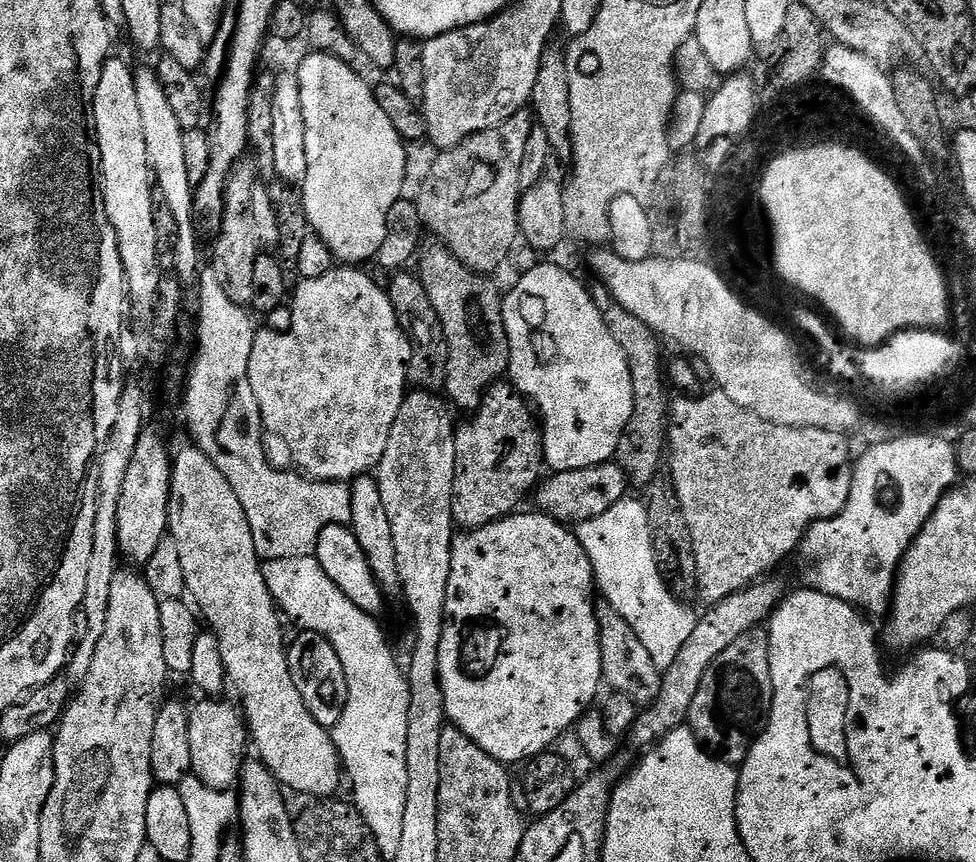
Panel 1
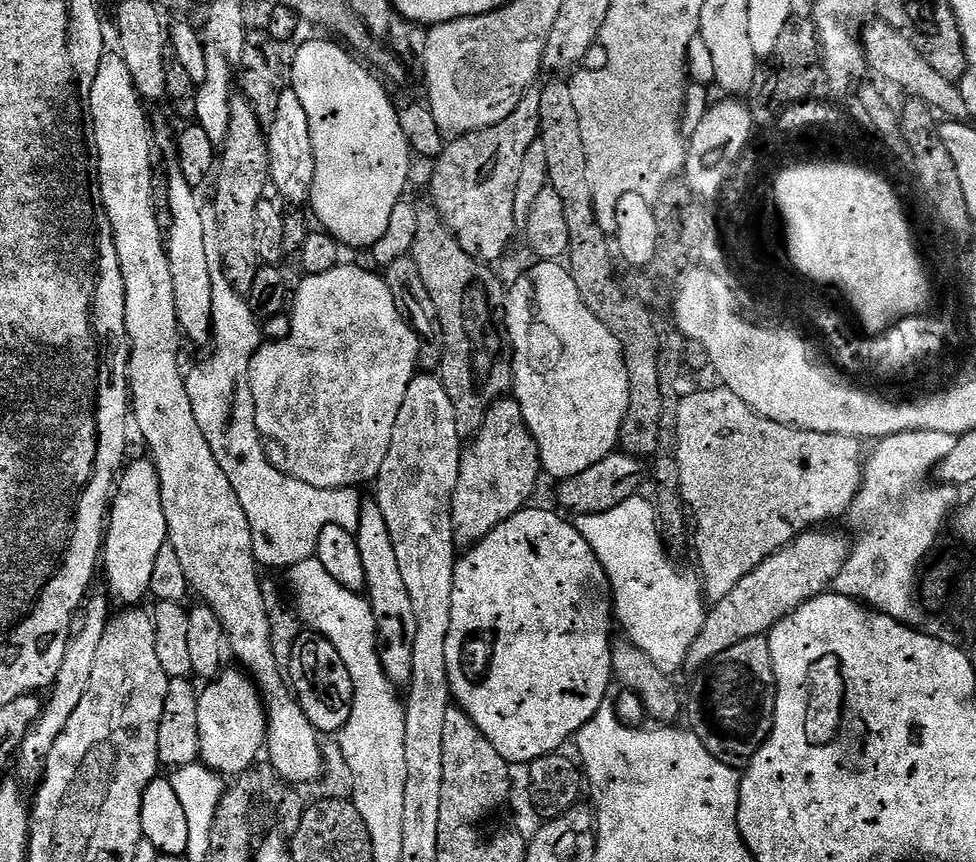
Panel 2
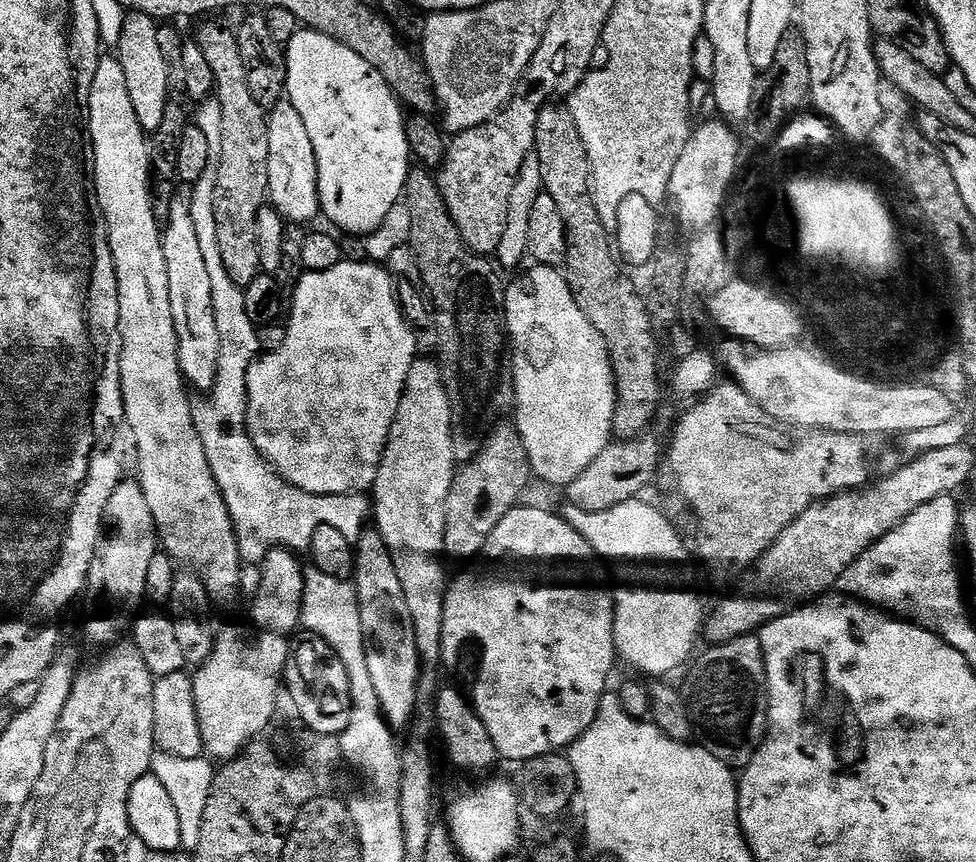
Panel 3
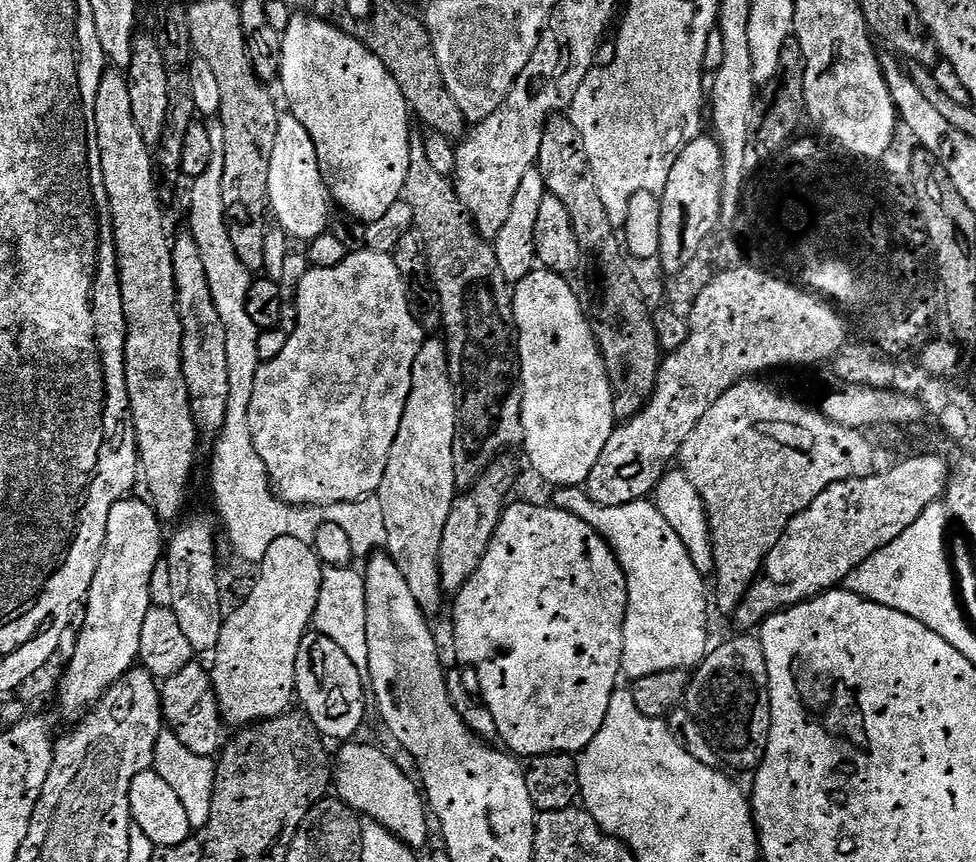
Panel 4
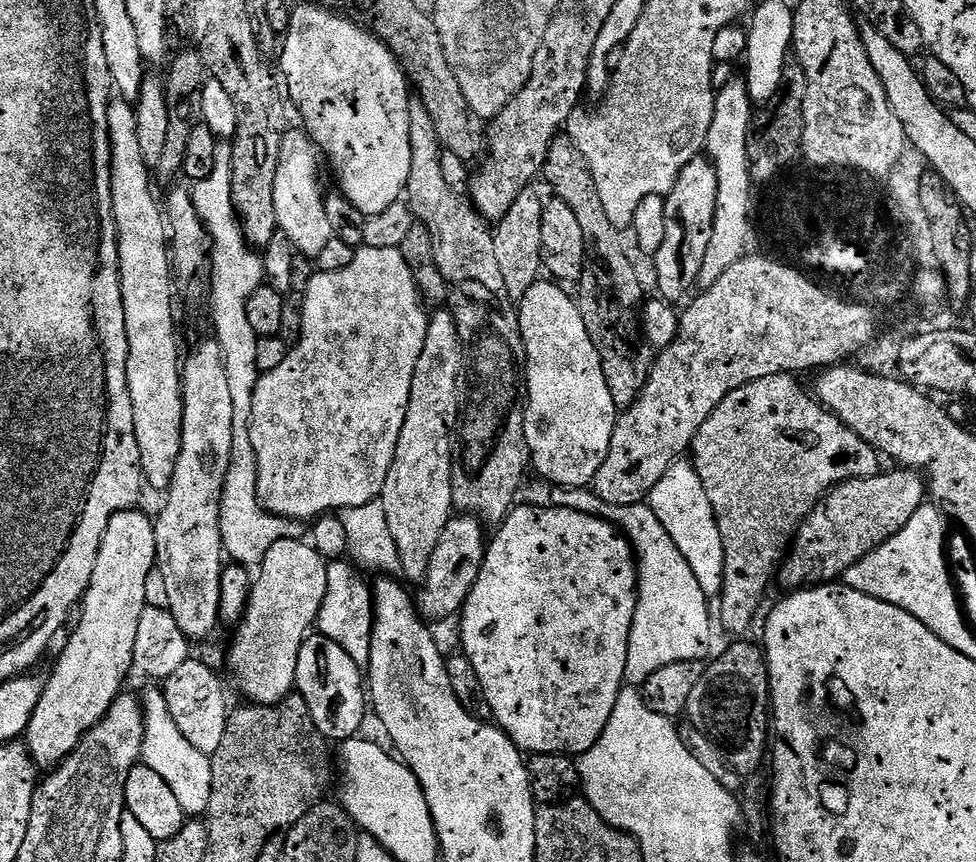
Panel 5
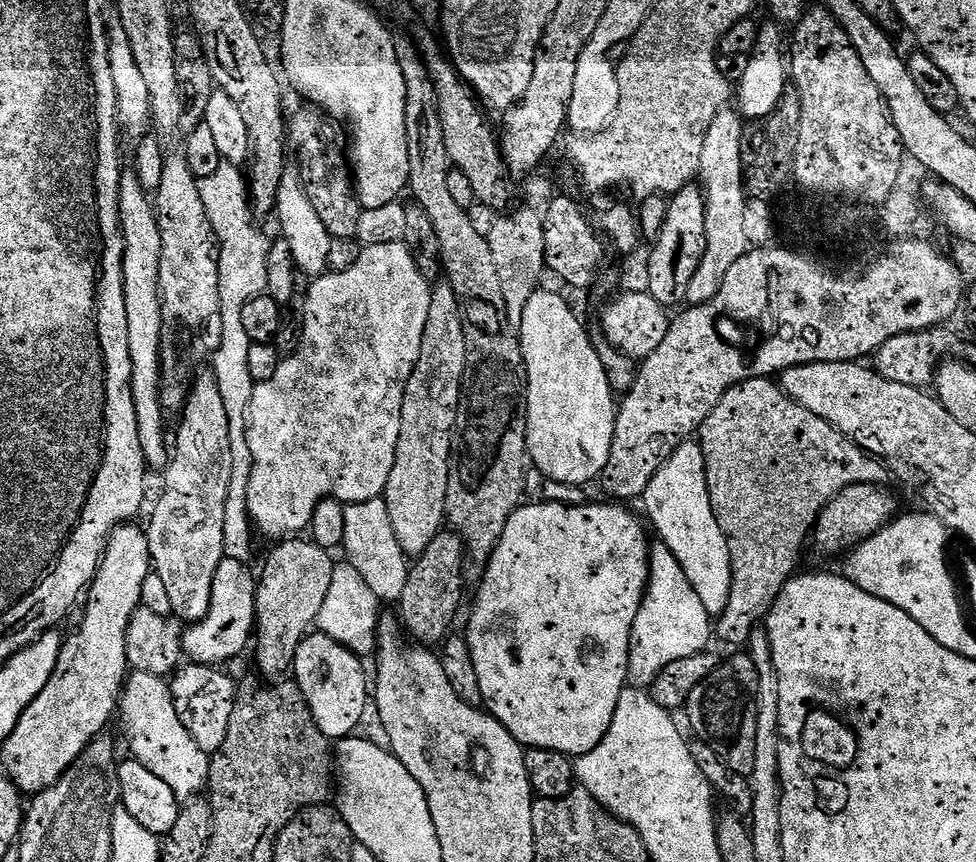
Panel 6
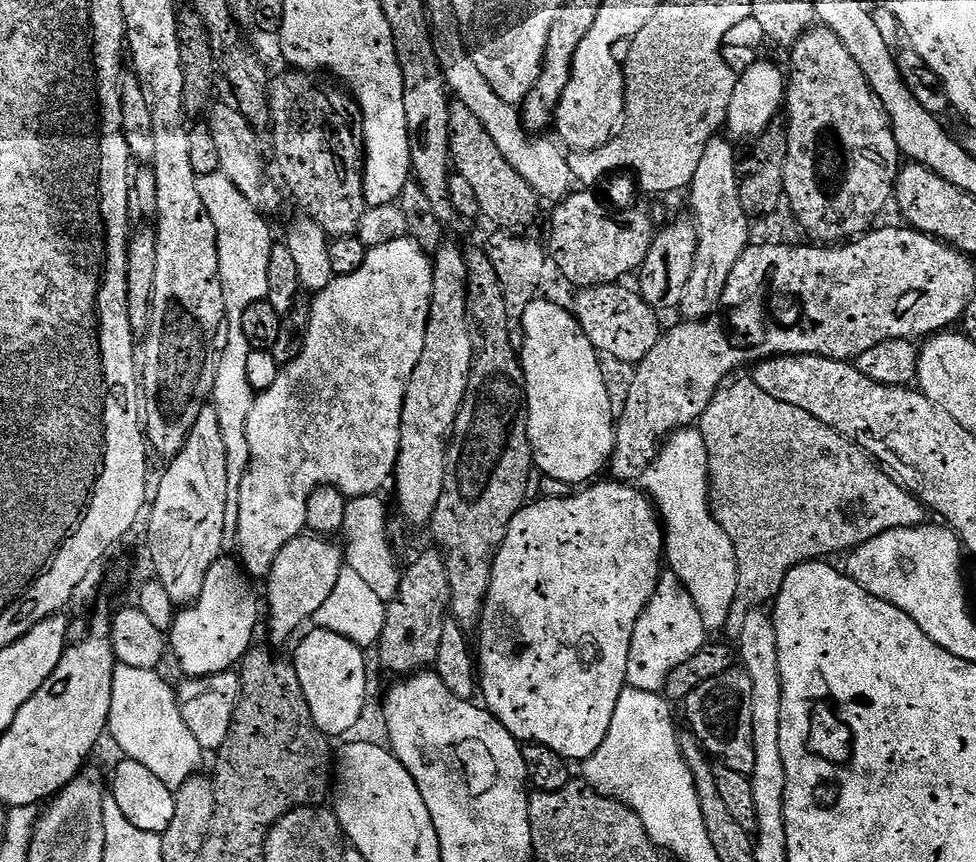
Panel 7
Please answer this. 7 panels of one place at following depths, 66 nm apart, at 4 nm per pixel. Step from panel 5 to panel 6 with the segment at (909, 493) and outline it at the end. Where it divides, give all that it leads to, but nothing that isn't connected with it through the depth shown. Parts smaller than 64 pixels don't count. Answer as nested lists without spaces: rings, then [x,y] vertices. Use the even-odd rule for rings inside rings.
[[[854,482],[820,511],[820,517],[814,521],[814,544],[816,540],[816,548],[822,555],[839,557],[892,523],[898,512],[896,500],[880,487],[884,486],[876,482]]]

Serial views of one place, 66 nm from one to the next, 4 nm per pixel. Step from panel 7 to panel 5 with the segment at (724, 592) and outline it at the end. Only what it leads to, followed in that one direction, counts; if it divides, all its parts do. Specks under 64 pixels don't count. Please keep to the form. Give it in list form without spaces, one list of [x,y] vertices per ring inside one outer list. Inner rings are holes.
[[[684,458],[671,464],[654,486],[646,503],[654,510],[654,514],[658,514],[658,522],[666,526],[666,534],[670,534],[682,558],[686,558],[690,570],[694,570],[694,578],[698,578],[698,586],[702,586],[702,594],[709,598],[719,597],[725,591],[724,583],[726,584],[724,547],[716,526],[714,510],[710,506],[710,500],[706,498],[696,469]]]

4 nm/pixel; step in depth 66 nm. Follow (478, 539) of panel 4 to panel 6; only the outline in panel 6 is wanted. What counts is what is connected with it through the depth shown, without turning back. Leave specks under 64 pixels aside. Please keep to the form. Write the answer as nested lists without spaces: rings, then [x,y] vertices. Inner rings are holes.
[[[441,530],[409,567],[406,590],[402,590],[402,598],[398,601],[398,619],[403,631],[417,645],[439,645],[449,635],[448,627],[464,600],[464,560],[466,564],[464,541],[455,531]]]

